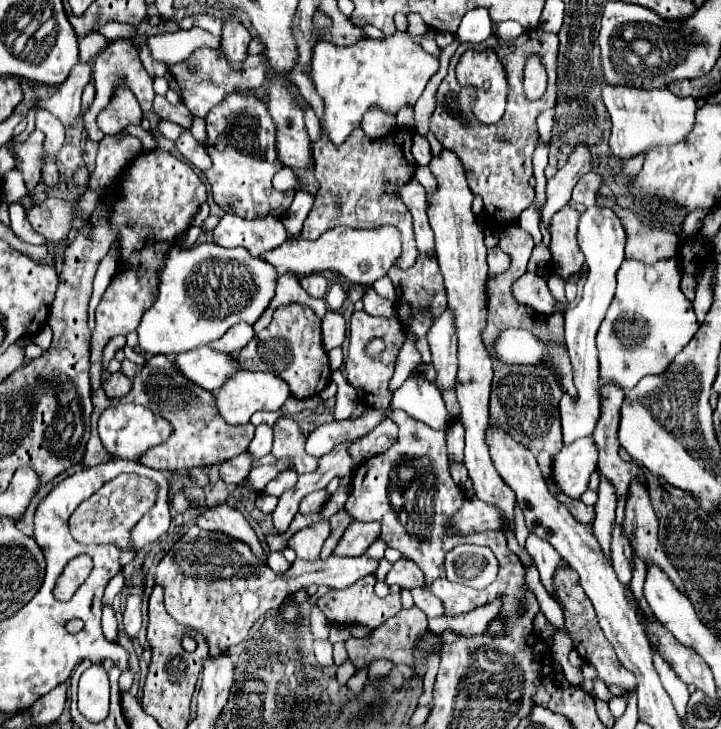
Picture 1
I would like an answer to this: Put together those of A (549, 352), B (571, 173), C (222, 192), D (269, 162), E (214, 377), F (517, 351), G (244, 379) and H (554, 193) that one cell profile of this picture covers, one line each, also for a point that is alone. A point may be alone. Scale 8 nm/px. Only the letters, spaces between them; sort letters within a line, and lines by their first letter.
A F
B H
C D
E
G

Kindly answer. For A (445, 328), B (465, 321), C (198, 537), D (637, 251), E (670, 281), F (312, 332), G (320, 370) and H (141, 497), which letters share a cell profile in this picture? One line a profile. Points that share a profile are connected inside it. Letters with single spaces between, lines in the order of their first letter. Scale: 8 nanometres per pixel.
A
B
C
D
E
F G
H

